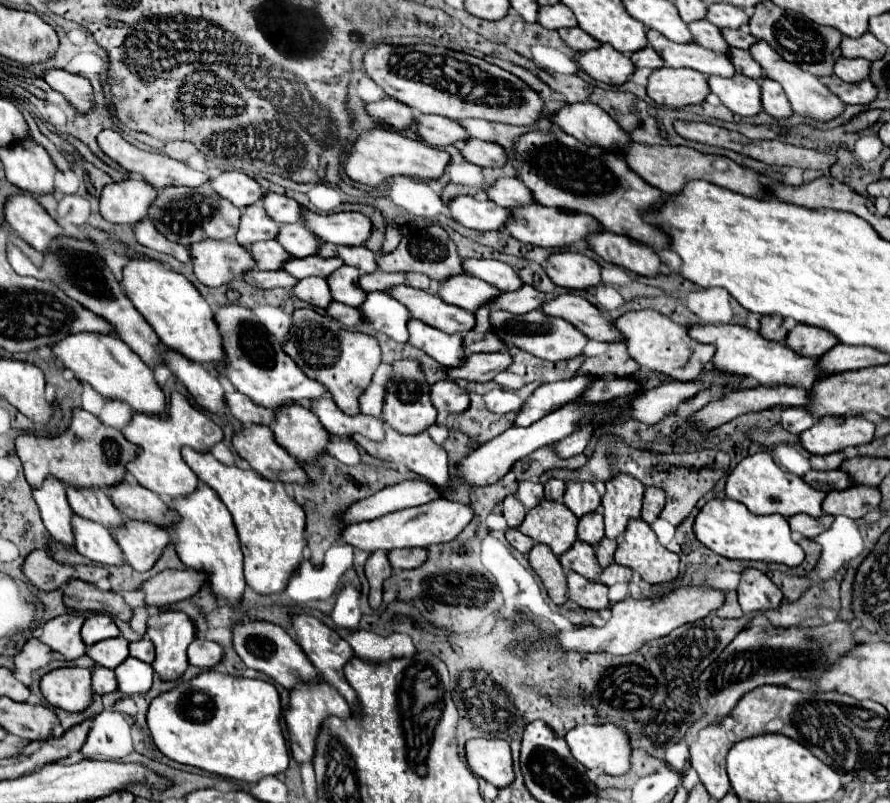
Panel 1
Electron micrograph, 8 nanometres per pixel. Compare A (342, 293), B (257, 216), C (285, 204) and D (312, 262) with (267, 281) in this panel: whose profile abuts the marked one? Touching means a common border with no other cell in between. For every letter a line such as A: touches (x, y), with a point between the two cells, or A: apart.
A: apart
B: apart
C: apart
D: touches (289, 274)

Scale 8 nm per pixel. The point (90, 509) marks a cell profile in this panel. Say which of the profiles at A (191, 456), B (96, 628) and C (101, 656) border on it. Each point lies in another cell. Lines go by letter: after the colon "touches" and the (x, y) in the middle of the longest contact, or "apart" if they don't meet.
A: apart
B: apart
C: apart

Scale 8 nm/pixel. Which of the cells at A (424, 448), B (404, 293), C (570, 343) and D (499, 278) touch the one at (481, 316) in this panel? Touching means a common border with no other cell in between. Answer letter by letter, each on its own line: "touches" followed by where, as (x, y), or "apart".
A: apart
B: touches (474, 324)
C: touches (494, 332)
D: apart

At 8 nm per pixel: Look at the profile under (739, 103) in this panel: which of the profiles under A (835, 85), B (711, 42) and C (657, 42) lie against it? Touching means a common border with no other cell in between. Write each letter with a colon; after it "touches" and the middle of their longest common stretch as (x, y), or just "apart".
A: apart
B: apart
C: touches (721, 76)

